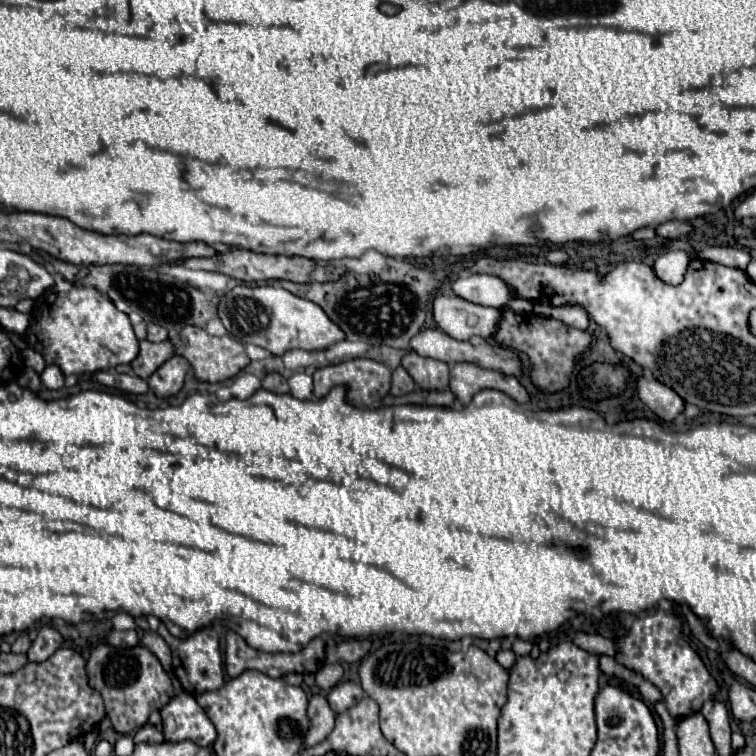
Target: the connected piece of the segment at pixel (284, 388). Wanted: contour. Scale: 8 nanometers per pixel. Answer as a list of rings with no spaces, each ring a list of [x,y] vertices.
[[[271,372],[263,378],[263,388],[269,390],[269,392],[279,392],[279,394],[287,394],[289,392],[289,386],[287,386],[287,380],[277,374],[277,372]]]

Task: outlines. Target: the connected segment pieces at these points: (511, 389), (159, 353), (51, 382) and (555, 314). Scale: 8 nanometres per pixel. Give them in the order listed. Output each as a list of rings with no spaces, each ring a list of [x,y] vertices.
[[[467,362],[455,364],[451,368],[449,388],[463,406],[467,406],[471,402],[473,394],[477,394],[479,390],[485,390],[485,388],[501,390],[521,404],[529,402],[527,390],[519,384],[519,380],[515,376],[503,376],[501,372],[485,370],[477,364],[467,364]]]
[[[141,340],[139,344],[141,344],[141,350],[139,350],[137,358],[131,362],[131,368],[139,378],[147,380],[165,360],[169,360],[173,356],[173,344],[169,340],[159,342],[159,344]]]
[[[53,364],[53,366],[47,366],[43,372],[41,372],[41,382],[43,386],[47,386],[49,390],[59,390],[63,386],[63,374],[59,372],[59,368]]]
[[[535,304],[533,312],[539,314],[539,316],[561,320],[563,324],[573,326],[577,330],[587,330],[587,326],[589,326],[587,312],[583,308],[579,308],[579,306],[561,306],[561,308],[555,308],[555,306],[547,306],[547,304]]]

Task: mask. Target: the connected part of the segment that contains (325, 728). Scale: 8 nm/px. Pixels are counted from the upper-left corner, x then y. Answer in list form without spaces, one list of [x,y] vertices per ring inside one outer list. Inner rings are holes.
[[[313,696],[309,700],[307,716],[309,716],[311,726],[303,740],[303,748],[311,748],[311,746],[323,742],[335,724],[335,712],[331,712],[325,696]]]

